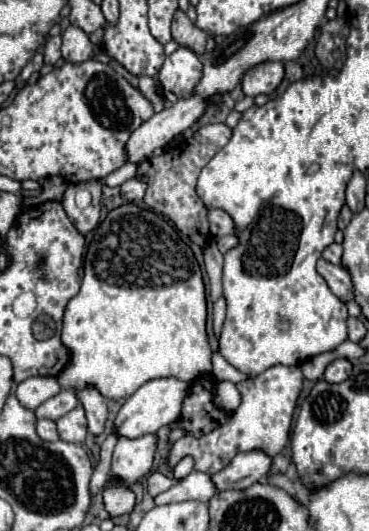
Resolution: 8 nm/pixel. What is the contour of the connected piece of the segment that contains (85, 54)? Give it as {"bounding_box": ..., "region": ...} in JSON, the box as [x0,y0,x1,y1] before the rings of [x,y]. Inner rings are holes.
{"bounding_box":[63,26,95,62],"region":[[[69,26],[63,32],[63,58],[67,62],[85,62],[91,60],[95,54],[95,46],[89,42],[87,34],[77,28],[77,26]]]}

